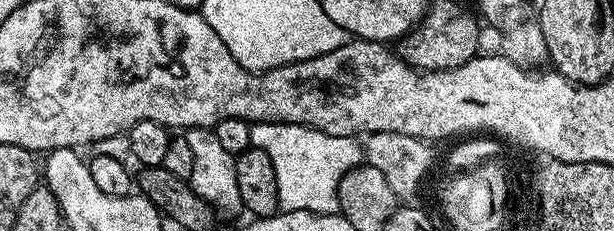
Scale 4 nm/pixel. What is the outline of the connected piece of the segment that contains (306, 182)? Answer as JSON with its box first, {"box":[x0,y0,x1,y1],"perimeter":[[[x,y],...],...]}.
{"box":[250,122,364,214],"perimeter":[[[255,122],[250,128],[250,145],[266,150],[272,160],[272,168],[276,168],[276,188],[278,204],[283,211],[303,210],[313,214],[337,214],[338,186],[342,177],[353,166],[361,166],[364,162],[364,146],[357,137],[328,136],[310,126],[293,126],[287,122]]]}

